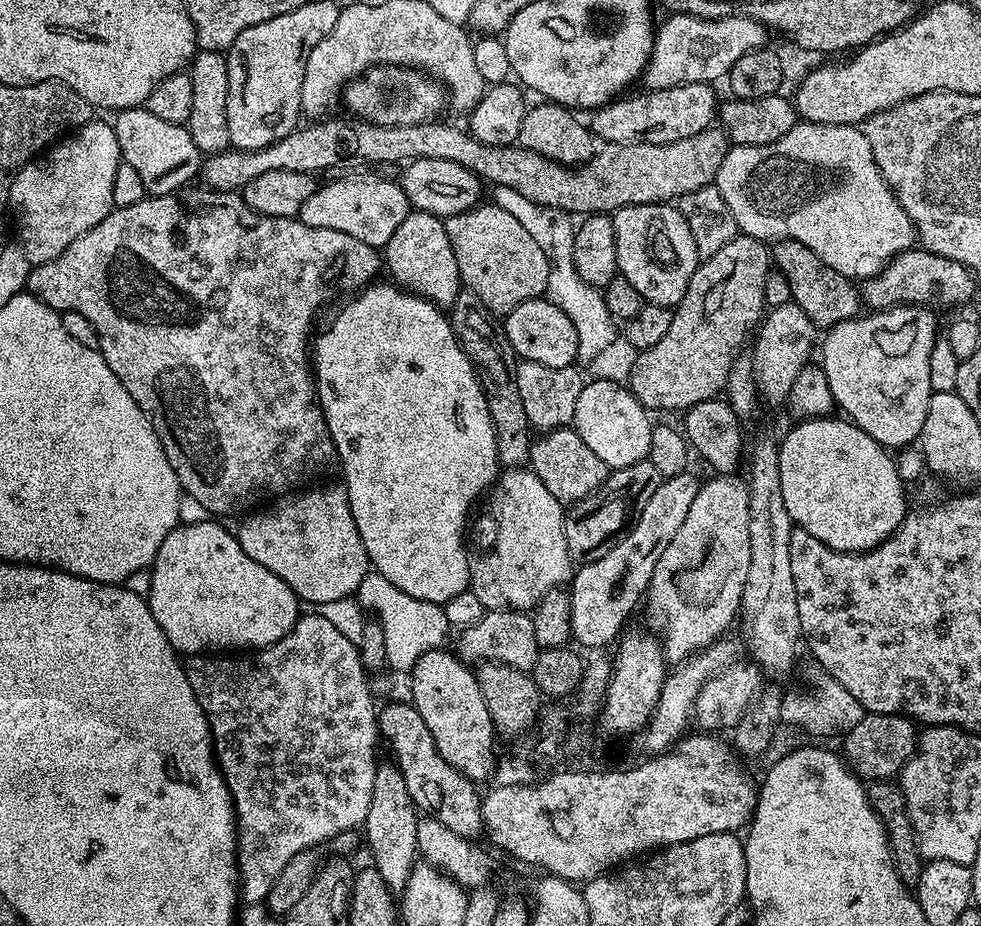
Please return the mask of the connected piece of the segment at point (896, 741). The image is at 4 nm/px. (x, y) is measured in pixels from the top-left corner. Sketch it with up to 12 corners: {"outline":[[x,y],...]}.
{"outline":[[869,712],[843,733],[865,782],[895,777],[918,747],[917,721]]}

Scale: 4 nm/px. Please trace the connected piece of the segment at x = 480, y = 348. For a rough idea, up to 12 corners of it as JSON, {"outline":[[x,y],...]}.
{"outline":[[478,294],[448,321],[480,379],[505,469],[529,463],[534,429],[518,357]]}

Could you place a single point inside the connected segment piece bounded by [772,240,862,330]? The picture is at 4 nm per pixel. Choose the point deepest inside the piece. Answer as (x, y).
(827, 297)

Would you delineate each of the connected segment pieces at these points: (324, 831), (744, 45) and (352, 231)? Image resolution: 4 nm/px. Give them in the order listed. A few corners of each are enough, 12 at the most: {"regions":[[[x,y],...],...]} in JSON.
{"regions":[[[358,645],[184,664],[236,812],[238,892],[359,829],[378,704]],[[672,14],[642,77],[653,92],[723,81],[768,29]],[[395,179],[328,180],[299,219],[380,250],[408,217]]]}

